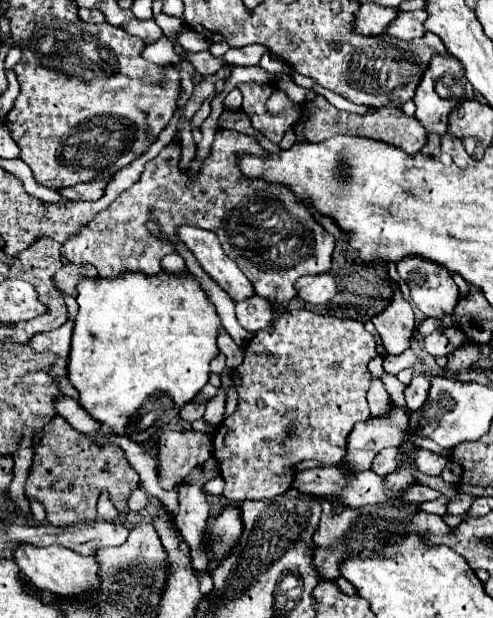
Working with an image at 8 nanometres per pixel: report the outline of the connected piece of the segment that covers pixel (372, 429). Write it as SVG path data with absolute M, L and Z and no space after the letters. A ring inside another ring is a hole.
M392 405L392 411L390 411L386 417L382 417L382 419L370 419L370 421L366 421L366 423L358 423L358 425L354 427L354 431L350 433L350 437L348 437L348 453L346 453L346 457L344 457L344 459L350 463L350 471L364 471L364 469L370 469L370 463L372 463L372 459L376 457L376 453L378 453L380 449L392 447L392 445L398 447L398 445L402 445L406 439L412 439L416 445L426 447L426 449L430 449L430 451L434 451L434 453L442 453L442 455L450 457L450 451L444 451L442 447L438 447L438 445L436 445L434 441L430 441L428 437L418 437L418 435L408 433L410 429L406 429L406 421L408 421L408 417L406 417L404 409Z

